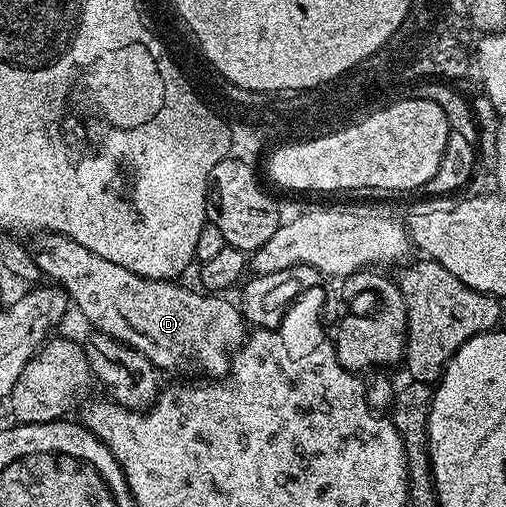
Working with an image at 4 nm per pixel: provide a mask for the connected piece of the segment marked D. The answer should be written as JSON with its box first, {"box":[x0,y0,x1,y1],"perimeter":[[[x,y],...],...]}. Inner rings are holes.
{"box":[33,232,245,380],"perimeter":[[[43,232],[33,247],[33,257],[40,275],[47,274],[52,283],[66,290],[74,309],[79,309],[87,317],[87,322],[100,334],[124,342],[129,348],[141,352],[155,365],[160,372],[168,370],[171,374],[187,374],[191,376],[206,376],[218,380],[227,374],[231,366],[231,356],[243,345],[245,319],[240,307],[215,292],[200,292],[190,290],[187,286],[178,286],[175,280],[160,280],[143,278],[140,274],[129,272],[129,268],[121,268],[121,264],[113,264],[113,260],[105,260],[105,256],[97,256],[97,252],[89,252],[81,244],[64,234]]]}

